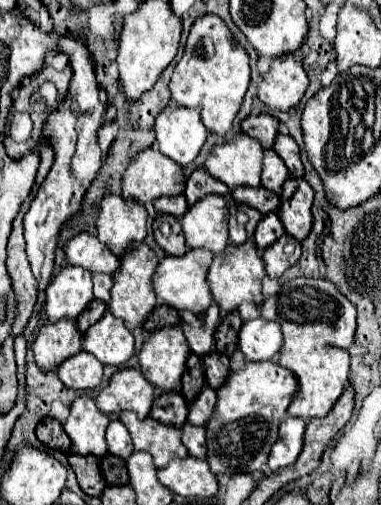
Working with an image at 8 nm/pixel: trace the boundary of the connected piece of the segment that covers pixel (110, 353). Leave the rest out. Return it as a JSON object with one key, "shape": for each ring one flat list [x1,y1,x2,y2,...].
{"shape":[[105,311,105,315,85,331,83,349,101,363,119,367,133,355,133,335,119,317]]}

